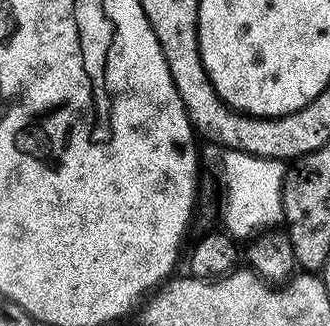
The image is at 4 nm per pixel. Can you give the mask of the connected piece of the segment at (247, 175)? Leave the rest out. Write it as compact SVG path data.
M204 143L201 148L201 156L204 161L209 160L217 166L219 182L223 186L223 200L225 202L221 212L222 225L227 226L265 226L261 228L273 228L279 221L279 211L283 208L283 186L289 172L286 163L275 158L261 158L253 154L243 153L240 150L229 149L226 146L215 143Z

